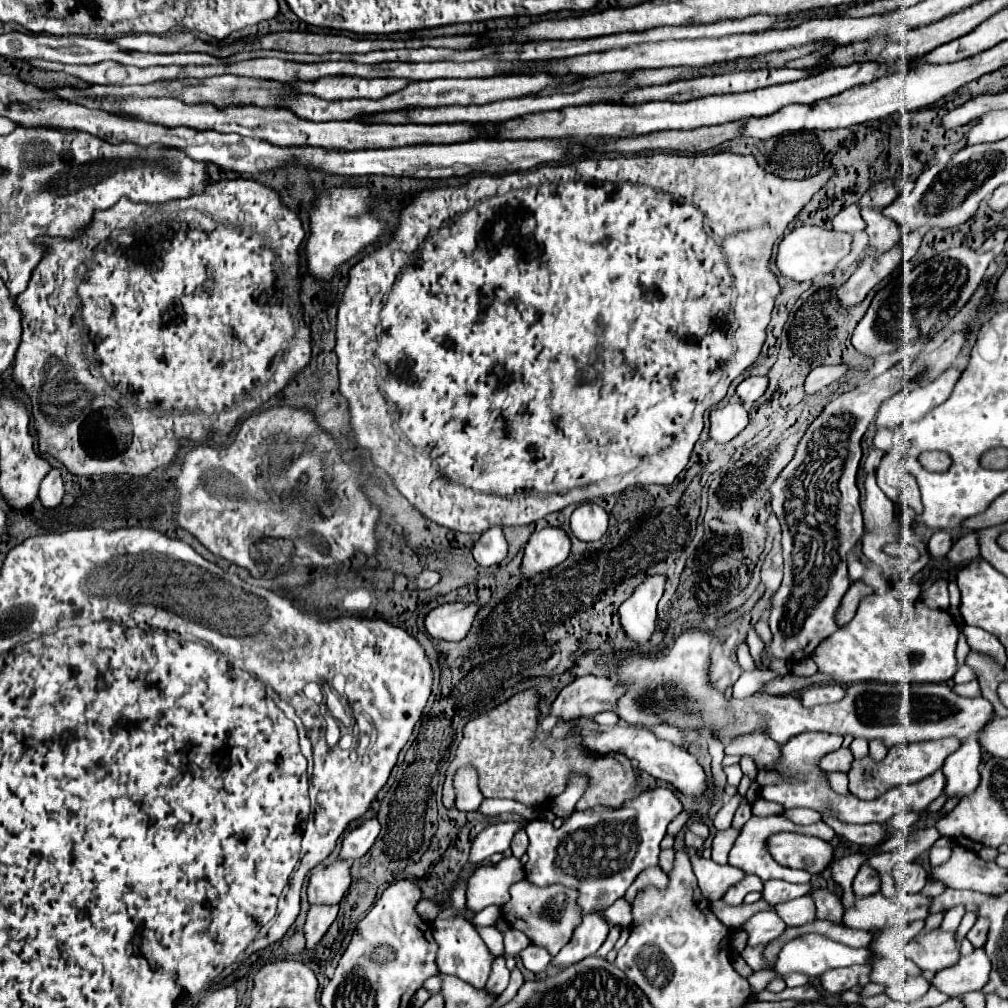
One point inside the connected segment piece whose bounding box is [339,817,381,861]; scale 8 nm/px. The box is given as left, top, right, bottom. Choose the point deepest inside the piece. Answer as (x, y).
(358, 842)

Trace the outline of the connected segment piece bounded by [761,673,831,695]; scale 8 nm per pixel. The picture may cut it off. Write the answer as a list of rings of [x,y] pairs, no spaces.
[[[817,673],[813,677],[795,677],[795,675],[785,675],[785,677],[777,677],[773,681],[769,681],[761,693],[767,693],[767,695],[789,695],[793,693],[795,689],[805,689],[807,685],[813,685],[813,683],[827,683],[831,681],[831,677],[823,675],[823,673]]]

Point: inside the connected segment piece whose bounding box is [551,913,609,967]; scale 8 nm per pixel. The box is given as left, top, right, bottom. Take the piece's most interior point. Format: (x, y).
(592, 931)

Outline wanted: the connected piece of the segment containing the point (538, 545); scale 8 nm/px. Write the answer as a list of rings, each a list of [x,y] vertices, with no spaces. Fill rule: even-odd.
[[[545,527],[535,531],[525,547],[525,555],[521,561],[521,577],[535,577],[553,569],[569,557],[571,541],[567,533],[559,527]]]

